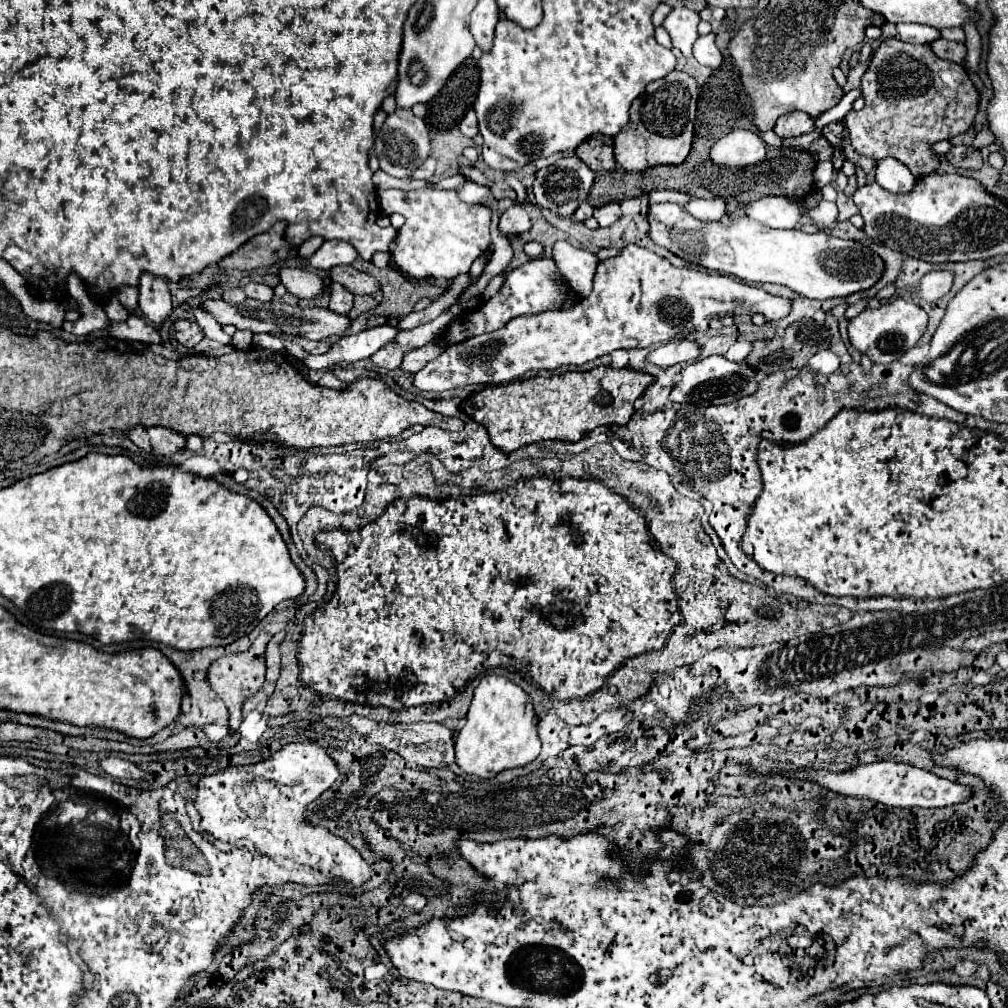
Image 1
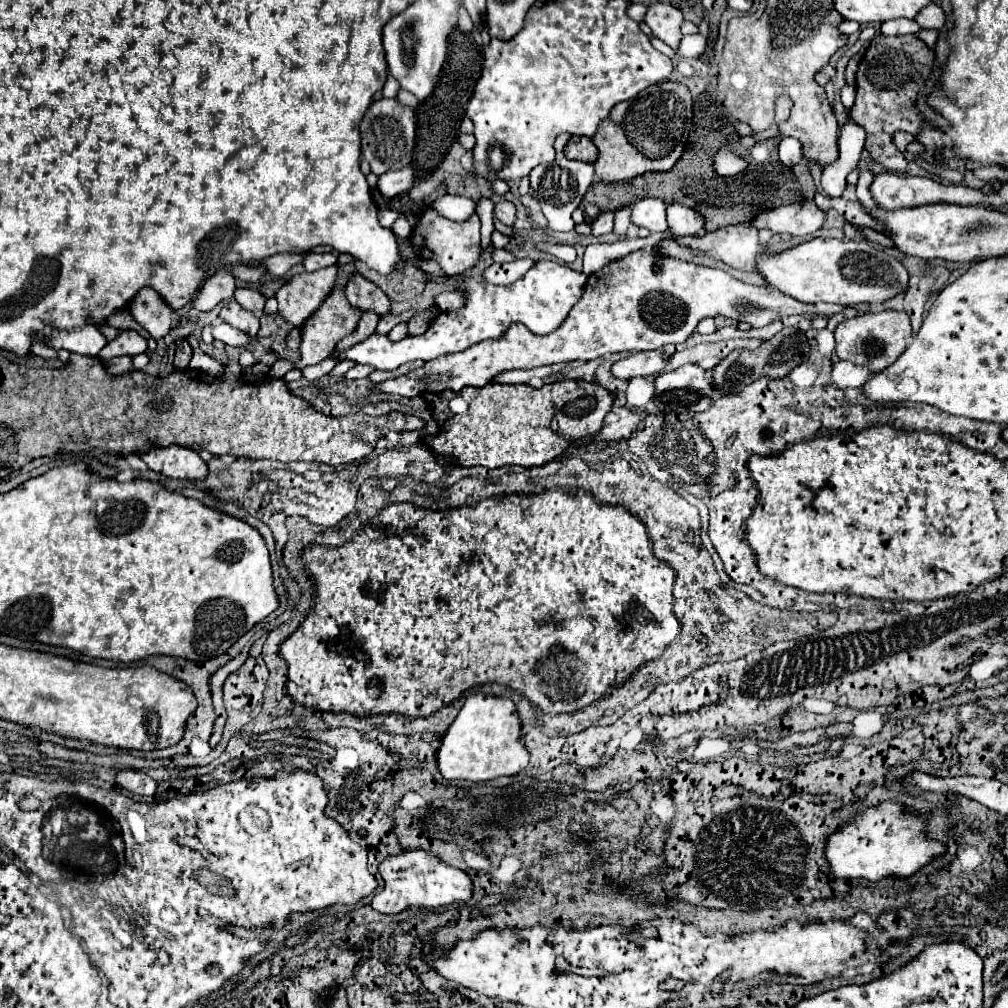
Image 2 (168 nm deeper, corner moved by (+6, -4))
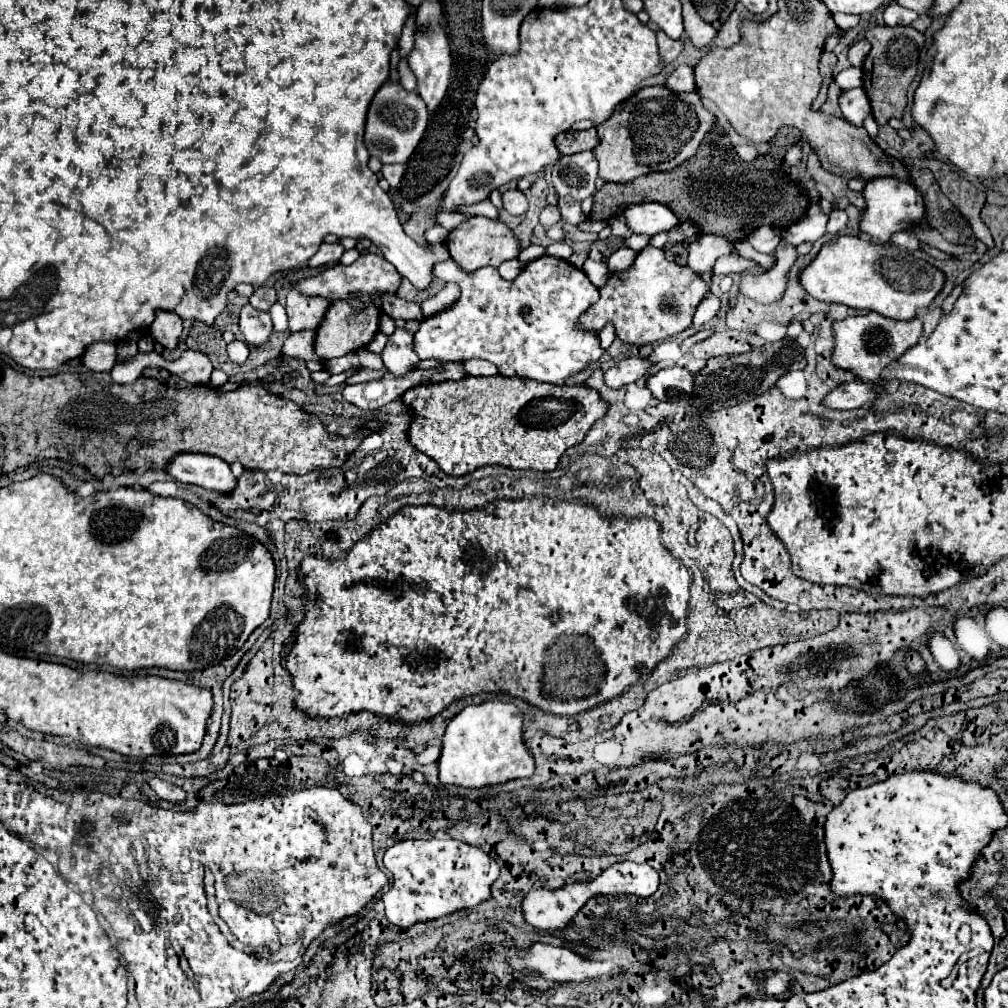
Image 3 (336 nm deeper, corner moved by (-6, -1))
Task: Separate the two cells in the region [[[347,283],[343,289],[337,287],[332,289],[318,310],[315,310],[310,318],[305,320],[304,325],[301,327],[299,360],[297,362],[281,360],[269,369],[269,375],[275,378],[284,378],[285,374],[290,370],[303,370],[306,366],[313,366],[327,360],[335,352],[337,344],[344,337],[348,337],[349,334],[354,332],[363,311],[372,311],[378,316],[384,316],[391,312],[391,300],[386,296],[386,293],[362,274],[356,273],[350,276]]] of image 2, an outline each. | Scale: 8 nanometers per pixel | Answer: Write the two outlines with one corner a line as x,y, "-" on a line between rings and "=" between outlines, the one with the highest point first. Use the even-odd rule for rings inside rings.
356,273
350,276
347,283
343,289
352,306
363,311
372,311
378,316
384,316
391,312
391,300
386,293
362,274
=
337,287
332,289
318,310
315,310
301,327
299,360
297,360
297,362
281,360
269,369
269,375
275,378
284,378
285,374
290,372
290,370
303,370
306,366
313,366
314,364
323,362
323,360
327,360
327,358
331,357
335,352
337,344
340,343
344,337
348,337
349,334
354,332
362,314
363,310
352,306
352,304
348,302
344,289
338,289

